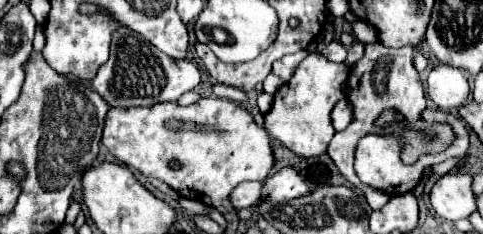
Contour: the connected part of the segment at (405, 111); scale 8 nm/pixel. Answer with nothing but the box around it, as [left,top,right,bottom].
[327,43,455,210]

